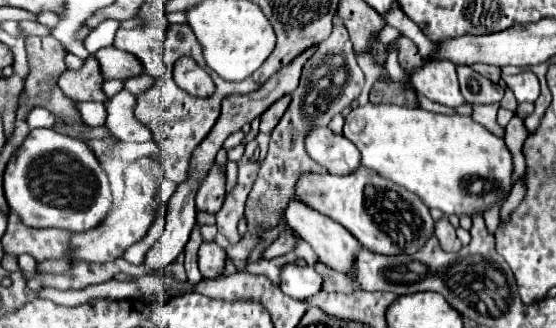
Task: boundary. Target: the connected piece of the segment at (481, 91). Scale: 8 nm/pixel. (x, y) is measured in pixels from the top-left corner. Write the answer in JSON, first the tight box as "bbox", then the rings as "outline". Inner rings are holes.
{"bbox":[458,66,504,104],"outline":[[[458,66],[458,80],[460,80],[460,90],[466,98],[468,104],[490,104],[490,102],[500,102],[504,96],[502,86],[490,82],[482,74],[474,72],[470,66]]]}

